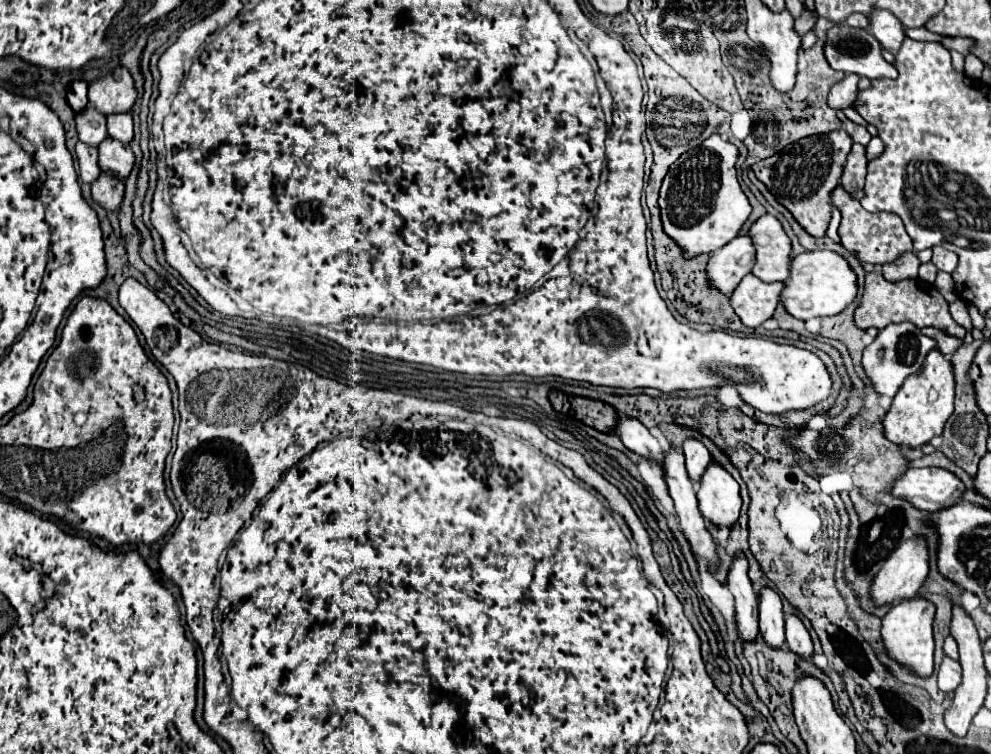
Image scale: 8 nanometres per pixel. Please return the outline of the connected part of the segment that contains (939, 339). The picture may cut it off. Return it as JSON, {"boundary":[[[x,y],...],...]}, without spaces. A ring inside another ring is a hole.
{"boundary":[[[926,327],[926,329],[922,329],[922,333],[936,339],[936,347],[938,347],[938,351],[940,351],[944,357],[952,357],[952,353],[962,345],[962,341],[958,341],[958,339],[946,335],[946,333],[942,333],[940,329],[930,329],[930,327]]]}

